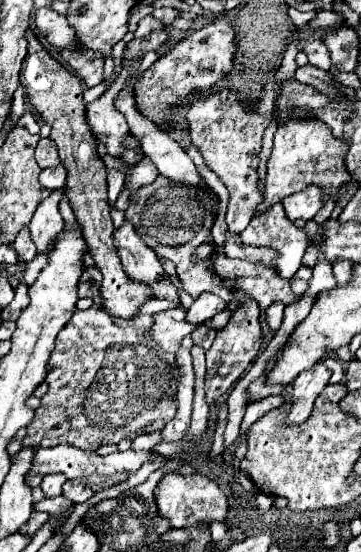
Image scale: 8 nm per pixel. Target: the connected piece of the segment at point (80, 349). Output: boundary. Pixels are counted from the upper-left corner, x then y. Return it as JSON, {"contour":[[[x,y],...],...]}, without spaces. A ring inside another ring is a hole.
{"contour":[[[92,306],[88,310],[76,310],[72,320],[60,330],[60,334],[56,336],[56,346],[50,354],[50,360],[48,360],[48,376],[46,376],[46,384],[48,384],[48,392],[42,396],[42,406],[36,410],[36,416],[32,420],[32,424],[28,426],[28,434],[24,438],[24,446],[32,446],[32,448],[52,448],[52,446],[58,446],[58,444],[72,444],[76,448],[82,448],[86,452],[90,450],[98,450],[100,446],[104,444],[118,444],[120,440],[128,438],[128,436],[140,436],[140,434],[148,434],[150,430],[162,430],[176,414],[176,388],[178,388],[178,376],[180,376],[180,368],[176,364],[176,356],[174,354],[168,354],[164,350],[160,350],[160,346],[148,338],[148,334],[142,334],[140,330],[132,328],[132,326],[126,326],[126,328],[120,328],[112,322],[112,318],[108,314],[104,314],[104,310]],[[154,424],[160,424],[160,428],[150,428]]]}

